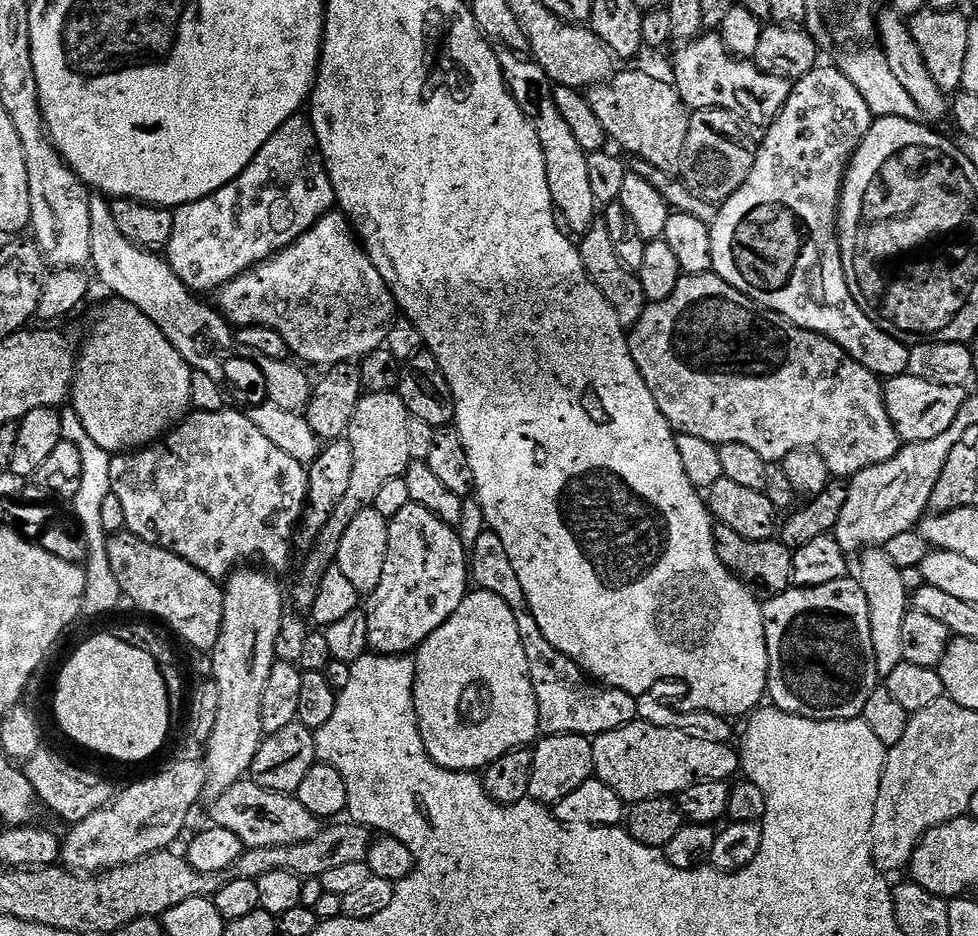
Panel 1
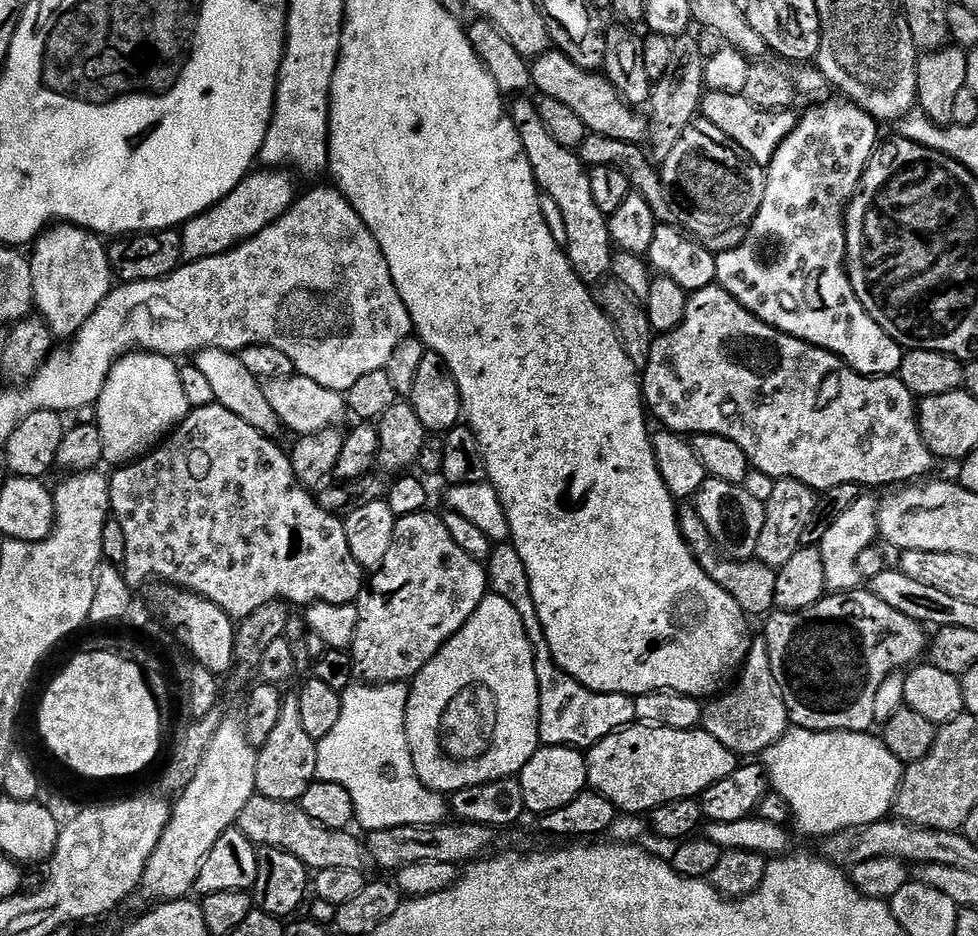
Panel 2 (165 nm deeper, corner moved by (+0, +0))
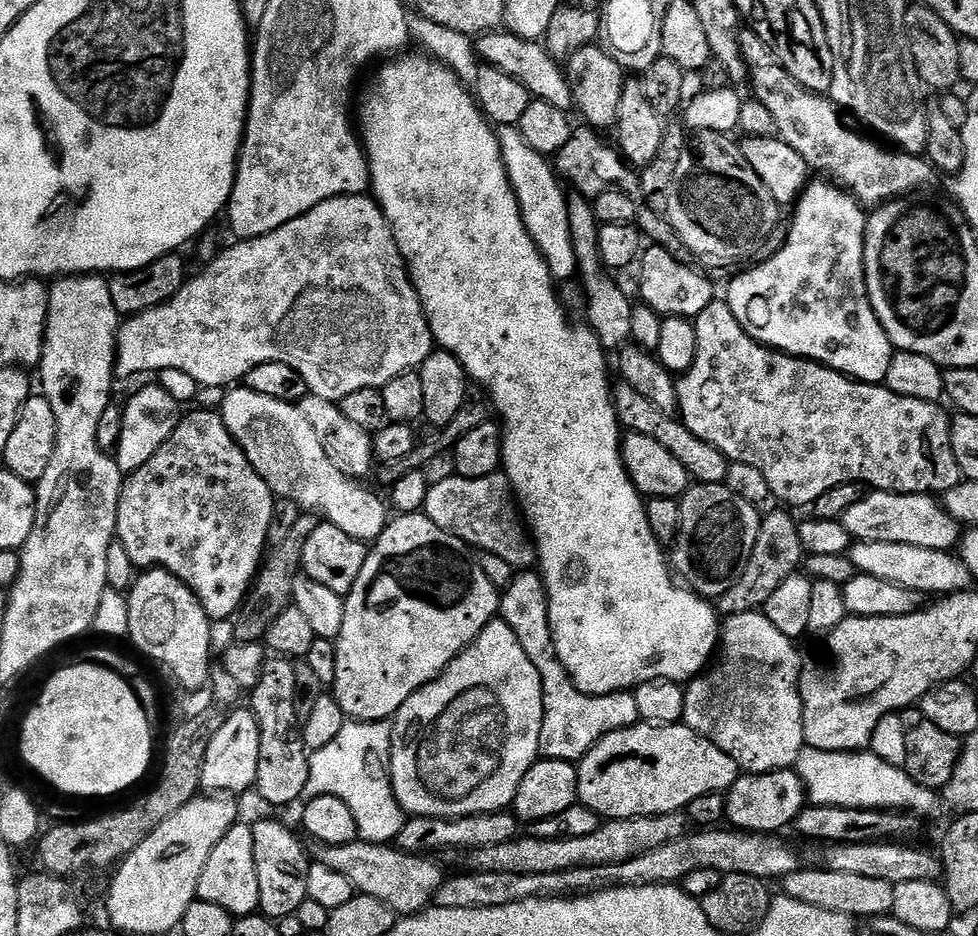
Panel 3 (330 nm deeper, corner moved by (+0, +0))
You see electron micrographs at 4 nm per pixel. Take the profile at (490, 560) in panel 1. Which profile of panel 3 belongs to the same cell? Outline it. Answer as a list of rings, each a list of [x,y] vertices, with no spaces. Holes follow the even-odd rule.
[[[520,570],[513,575],[510,586],[503,589],[498,616],[506,622],[506,626],[510,626],[510,630],[514,630],[514,634],[518,634],[518,642],[522,642],[526,658],[534,662],[534,670],[538,670],[538,678],[542,678],[544,717],[540,754],[543,759],[579,762],[606,734],[641,723],[638,702],[631,691],[591,696],[582,694],[582,690],[574,686],[556,653],[550,630],[548,595],[539,571]]]

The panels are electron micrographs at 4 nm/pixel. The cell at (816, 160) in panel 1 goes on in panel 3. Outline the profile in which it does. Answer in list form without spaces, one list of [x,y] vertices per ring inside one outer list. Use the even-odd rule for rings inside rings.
[[[816,178],[813,179],[811,183],[809,183],[807,188],[805,188],[799,200],[796,201],[794,207],[791,209],[791,212],[792,225],[790,225],[788,228],[788,241],[786,241],[785,244],[782,245],[781,248],[778,249],[777,252],[769,258],[769,260],[761,259],[759,261],[759,263],[761,262],[761,264],[758,265],[757,268],[749,267],[747,270],[744,270],[749,270],[749,272],[744,272],[741,274],[741,276],[736,276],[732,281],[729,282],[726,299],[728,301],[728,305],[730,306],[730,310],[734,314],[734,318],[738,318],[738,322],[742,327],[744,327],[744,329],[746,330],[746,334],[750,334],[750,338],[754,338],[759,344],[764,344],[770,349],[778,352],[786,352],[790,356],[802,356],[806,360],[815,360],[817,364],[825,364],[827,368],[832,368],[835,370],[835,372],[841,372],[842,375],[850,376],[854,380],[859,380],[861,384],[878,384],[883,382],[886,378],[886,370],[890,370],[890,362],[892,361],[892,354],[894,349],[892,347],[892,343],[890,342],[890,338],[886,334],[886,330],[882,326],[882,322],[878,322],[878,318],[874,314],[874,306],[870,306],[870,298],[868,297],[868,291],[866,290],[866,278],[864,277],[864,225],[866,223],[865,209],[862,207],[862,205],[859,204],[859,202],[855,200],[853,196],[850,195],[849,192],[844,191],[843,188],[829,182],[827,179]]]

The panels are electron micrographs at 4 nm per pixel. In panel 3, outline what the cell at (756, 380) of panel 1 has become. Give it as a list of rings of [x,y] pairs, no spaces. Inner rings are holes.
[[[713,298],[710,306],[702,310],[694,318],[696,333],[698,334],[698,354],[694,358],[694,366],[677,379],[678,390],[678,416],[684,421],[686,427],[692,431],[702,442],[710,442],[722,454],[726,454],[729,462],[737,464],[746,462],[746,466],[754,466],[754,470],[762,470],[762,478],[766,478],[766,486],[773,497],[781,500],[781,505],[791,506],[793,509],[815,505],[826,490],[834,490],[834,486],[843,484],[859,484],[878,492],[897,492],[903,496],[918,496],[921,494],[942,494],[954,486],[962,483],[960,467],[954,458],[954,450],[950,442],[952,422],[949,413],[944,413],[939,403],[918,398],[906,398],[902,394],[894,394],[883,383],[861,384],[850,376],[835,372],[825,364],[817,364],[815,360],[806,360],[802,356],[790,356],[786,352],[778,352],[759,344],[750,334],[746,334],[744,327],[734,318],[727,299]]]

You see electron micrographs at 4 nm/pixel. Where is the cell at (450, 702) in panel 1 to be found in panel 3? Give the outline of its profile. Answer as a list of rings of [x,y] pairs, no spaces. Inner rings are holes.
[[[491,620],[471,646],[446,666],[441,676],[406,698],[391,721],[392,789],[400,809],[409,817],[433,816],[439,820],[511,809],[522,778],[541,759],[543,717],[542,678],[538,678],[534,662],[526,658],[518,634],[504,620]]]

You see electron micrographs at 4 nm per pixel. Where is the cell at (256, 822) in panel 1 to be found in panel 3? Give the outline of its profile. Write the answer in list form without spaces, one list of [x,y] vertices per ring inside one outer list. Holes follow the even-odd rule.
[[[357,838],[354,843],[346,846],[316,844],[314,850],[315,863],[330,866],[330,870],[350,878],[359,895],[378,898],[401,917],[414,916],[429,907],[435,901],[436,891],[444,885],[446,879],[446,872],[443,872],[445,869],[432,861],[435,859],[424,854],[411,856],[410,853],[401,852],[399,848],[387,844],[368,844]]]

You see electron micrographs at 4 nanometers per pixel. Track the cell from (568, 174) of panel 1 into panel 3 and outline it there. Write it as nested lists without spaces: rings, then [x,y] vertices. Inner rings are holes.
[[[572,194],[567,197],[570,220],[570,238],[573,239],[574,254],[577,255],[578,280],[583,287],[583,299],[586,301],[586,311],[588,310],[587,327],[591,328],[593,334],[600,339],[600,344],[605,350],[619,350],[631,341],[630,334],[630,314],[634,307],[633,301],[628,301],[628,296],[611,280],[609,269],[605,268],[602,262],[602,254],[598,250],[598,234],[601,223],[596,219],[592,209],[592,200],[589,197],[579,194]]]

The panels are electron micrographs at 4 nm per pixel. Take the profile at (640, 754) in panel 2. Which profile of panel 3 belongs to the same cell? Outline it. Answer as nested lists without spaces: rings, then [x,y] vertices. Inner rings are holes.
[[[641,722],[635,724],[633,728],[623,728],[617,732],[606,734],[579,760],[576,773],[578,774],[579,803],[584,804],[590,810],[594,810],[604,820],[621,820],[635,816],[661,816],[662,814],[679,812],[687,809],[688,804],[694,802],[694,798],[702,798],[702,794],[727,793],[728,787],[742,775],[742,769],[734,762],[734,758],[730,758],[730,754],[726,754],[726,750],[718,750],[718,746],[714,746],[714,742],[710,742],[705,736],[698,734],[683,722],[678,724],[646,724]]]

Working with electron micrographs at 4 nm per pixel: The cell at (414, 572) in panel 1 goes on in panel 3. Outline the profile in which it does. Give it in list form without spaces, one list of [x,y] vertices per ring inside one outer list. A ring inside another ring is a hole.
[[[423,511],[406,512],[389,519],[382,534],[371,545],[366,562],[362,566],[362,574],[358,574],[358,582],[354,582],[354,586],[344,597],[346,615],[342,618],[342,630],[336,635],[334,641],[338,654],[338,667],[334,670],[334,682],[330,685],[330,692],[335,696],[338,706],[342,706],[344,715],[349,721],[391,721],[397,710],[406,702],[406,698],[410,698],[410,694],[414,694],[422,686],[426,686],[430,681],[441,676],[446,670],[446,666],[450,666],[450,662],[454,662],[454,658],[458,654],[462,654],[464,648],[471,646],[474,638],[478,638],[478,634],[482,634],[486,625],[491,620],[497,619],[501,593],[492,585],[490,578],[486,578],[486,574],[482,574],[479,559],[471,554],[473,555],[469,545],[459,540],[454,534],[442,530],[442,526],[435,524],[430,517],[424,515]]]

